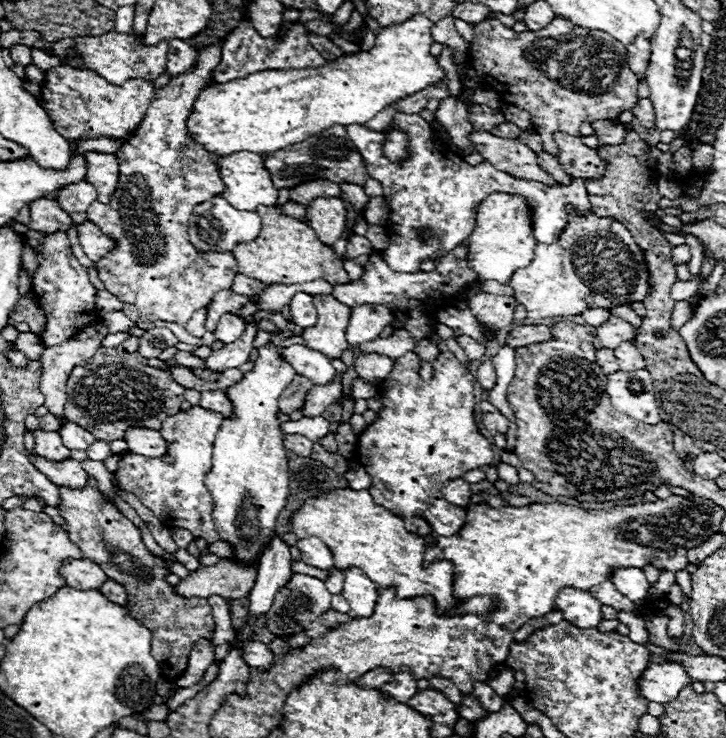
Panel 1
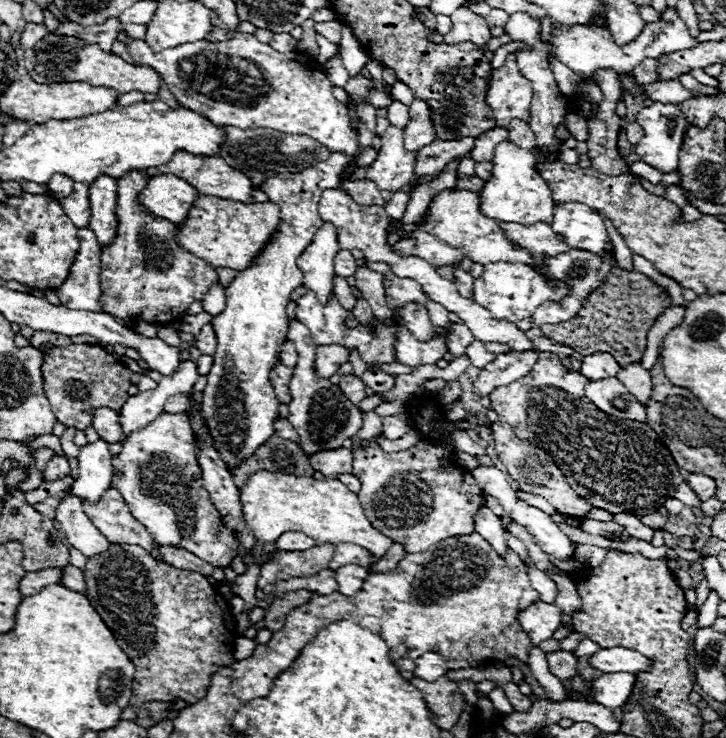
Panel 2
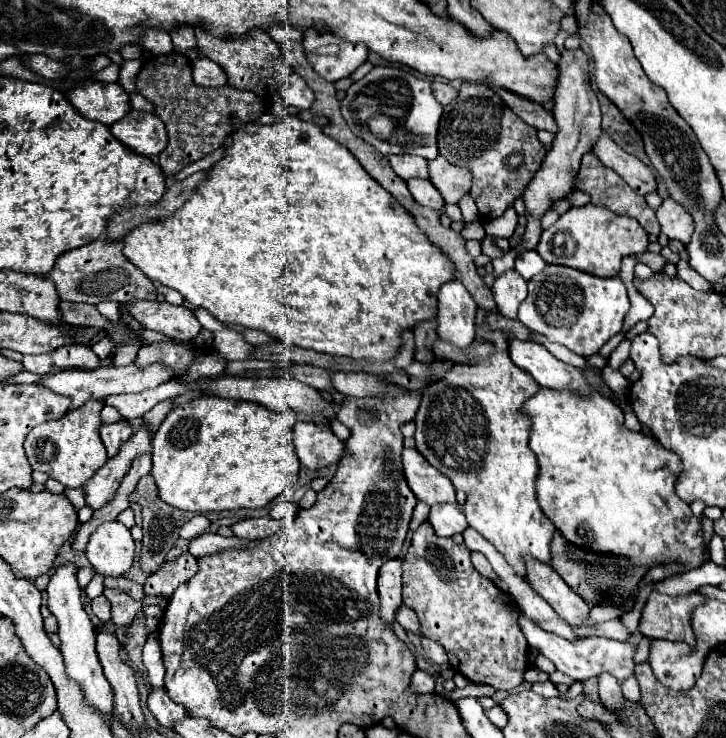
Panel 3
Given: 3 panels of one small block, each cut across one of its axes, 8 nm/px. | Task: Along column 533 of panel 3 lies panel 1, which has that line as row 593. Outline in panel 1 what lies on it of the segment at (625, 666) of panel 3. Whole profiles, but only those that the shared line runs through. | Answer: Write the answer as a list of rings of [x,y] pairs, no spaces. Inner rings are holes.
[[[614,568],[608,580],[616,586],[620,594],[628,596],[632,602],[644,600],[650,588],[644,572],[638,568]]]

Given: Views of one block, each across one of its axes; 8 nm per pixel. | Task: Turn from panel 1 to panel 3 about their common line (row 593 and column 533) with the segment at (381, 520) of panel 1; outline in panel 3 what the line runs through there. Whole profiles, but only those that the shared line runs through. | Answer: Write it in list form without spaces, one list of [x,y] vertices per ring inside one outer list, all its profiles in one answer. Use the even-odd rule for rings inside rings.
[[[540,388],[528,402],[524,402],[522,406],[524,416],[530,420],[532,428],[530,428],[530,448],[538,458],[540,464],[540,476],[536,482],[536,494],[538,494],[538,502],[540,508],[544,510],[544,514],[556,524],[556,528],[564,534],[564,538],[572,544],[578,544],[582,548],[590,548],[594,552],[612,552],[612,554],[622,554],[632,558],[636,564],[646,564],[646,566],[654,566],[654,564],[670,564],[670,562],[684,562],[688,570],[700,566],[702,562],[706,562],[706,554],[708,554],[708,546],[702,540],[702,528],[700,528],[700,518],[696,518],[690,512],[690,506],[686,502],[680,502],[680,498],[676,498],[674,492],[674,482],[682,470],[680,466],[680,458],[672,452],[666,450],[664,446],[660,446],[660,442],[656,442],[656,438],[646,436],[642,432],[628,432],[622,424],[624,424],[624,414],[622,410],[608,398],[604,396],[588,396],[588,398],[580,398],[580,394],[568,394],[562,390],[548,390],[548,388]]]

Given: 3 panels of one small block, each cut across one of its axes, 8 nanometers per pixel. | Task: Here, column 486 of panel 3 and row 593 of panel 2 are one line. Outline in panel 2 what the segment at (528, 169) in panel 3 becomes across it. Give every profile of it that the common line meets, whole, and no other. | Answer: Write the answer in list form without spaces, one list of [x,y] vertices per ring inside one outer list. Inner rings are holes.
[[[110,544],[106,552],[86,560],[84,576],[88,600],[96,608],[108,610],[98,614],[114,632],[116,642],[134,666],[162,668],[136,670],[134,682],[140,686],[136,686],[136,698],[130,700],[130,706],[138,708],[150,700],[184,700],[194,704],[206,696],[212,674],[236,662],[232,654],[238,636],[234,614],[228,600],[202,574],[158,562],[142,546]],[[198,620],[210,620],[208,634],[196,634],[192,630]]]

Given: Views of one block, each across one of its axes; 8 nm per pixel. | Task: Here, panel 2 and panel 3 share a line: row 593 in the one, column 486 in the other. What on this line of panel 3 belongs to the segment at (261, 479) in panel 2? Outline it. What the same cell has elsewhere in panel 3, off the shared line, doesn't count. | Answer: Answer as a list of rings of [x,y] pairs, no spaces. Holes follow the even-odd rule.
[[[486,235],[481,241],[482,253],[489,258],[499,258],[505,252],[511,249],[508,239],[495,238],[494,236]]]

